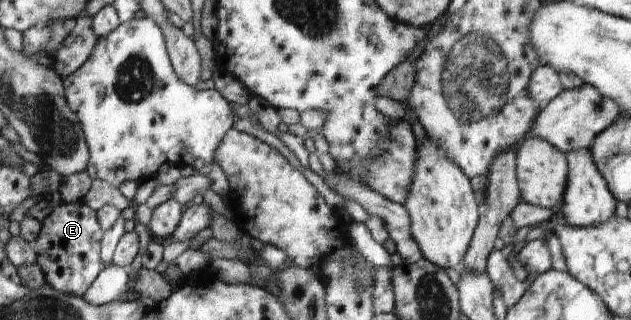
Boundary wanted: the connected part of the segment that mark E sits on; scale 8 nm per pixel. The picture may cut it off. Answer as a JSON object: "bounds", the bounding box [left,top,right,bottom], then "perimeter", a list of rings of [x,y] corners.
{"bounds":[33,202,104,297],"perimeter":[[[85,202],[55,204],[55,208],[42,220],[42,227],[33,250],[37,254],[36,263],[41,267],[45,280],[53,289],[74,297],[83,297],[93,284],[97,275],[103,270],[100,259],[100,240],[104,230],[99,226],[97,213]]]}

